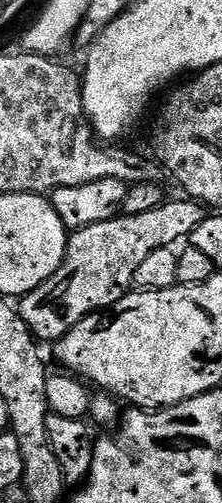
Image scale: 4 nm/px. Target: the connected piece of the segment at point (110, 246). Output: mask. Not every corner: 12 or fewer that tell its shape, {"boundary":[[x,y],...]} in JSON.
{"boundary":[[164,201],[74,231],[65,260],[17,309],[40,343],[135,286],[205,210]]}

